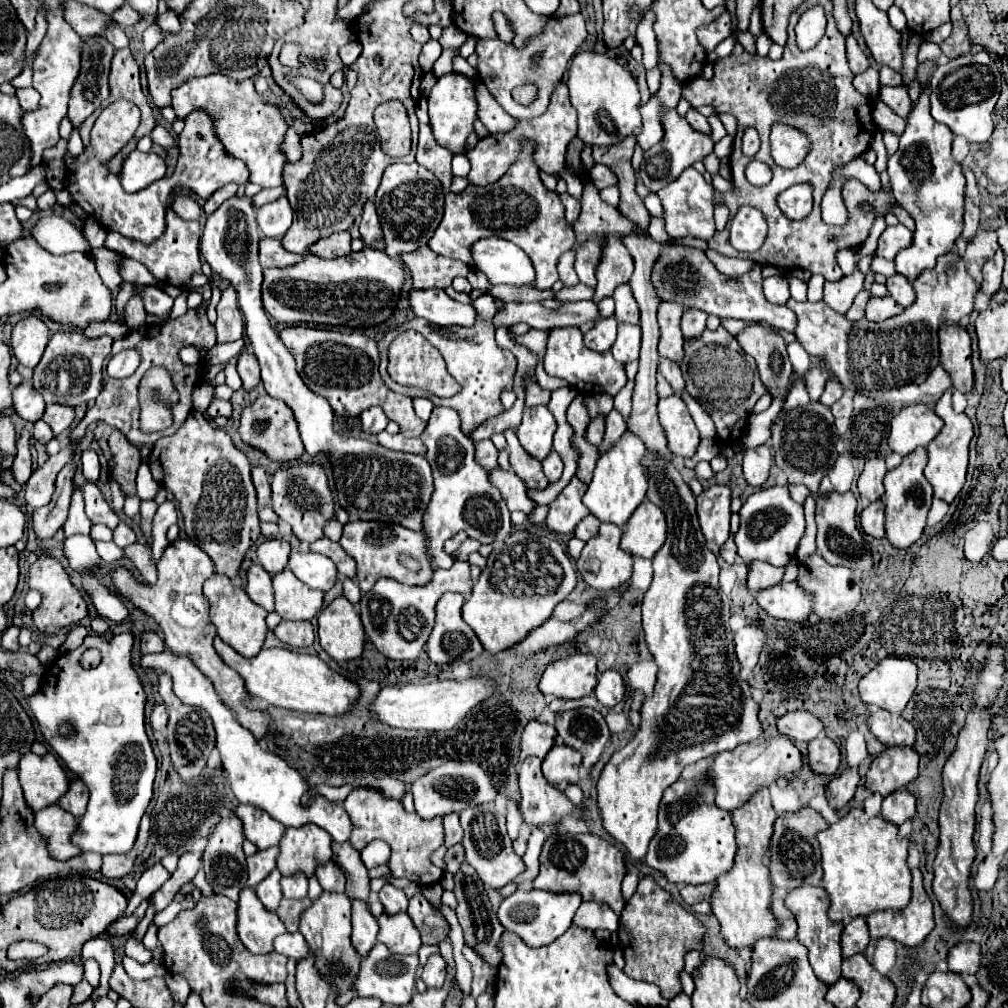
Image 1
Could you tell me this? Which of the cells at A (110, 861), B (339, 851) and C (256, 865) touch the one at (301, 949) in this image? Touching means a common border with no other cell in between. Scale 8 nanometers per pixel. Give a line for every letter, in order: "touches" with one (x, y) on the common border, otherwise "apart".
A: apart
B: apart
C: apart

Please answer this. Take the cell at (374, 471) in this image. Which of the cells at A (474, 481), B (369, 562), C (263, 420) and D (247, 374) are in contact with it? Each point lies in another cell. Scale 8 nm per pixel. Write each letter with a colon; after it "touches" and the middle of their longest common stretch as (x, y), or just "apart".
A: touches (432, 492)
B: touches (388, 523)
C: touches (292, 415)
D: touches (257, 360)

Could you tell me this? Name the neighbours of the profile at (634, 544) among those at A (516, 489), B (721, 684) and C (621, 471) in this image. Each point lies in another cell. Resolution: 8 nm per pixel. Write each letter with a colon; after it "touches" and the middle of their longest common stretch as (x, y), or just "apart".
A: apart
B: touches (665, 522)
C: touches (633, 511)

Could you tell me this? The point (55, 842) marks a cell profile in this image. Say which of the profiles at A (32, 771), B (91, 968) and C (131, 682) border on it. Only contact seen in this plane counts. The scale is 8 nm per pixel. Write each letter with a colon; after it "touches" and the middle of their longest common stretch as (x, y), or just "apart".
A: touches (45, 807)
B: apart
C: touches (72, 836)

